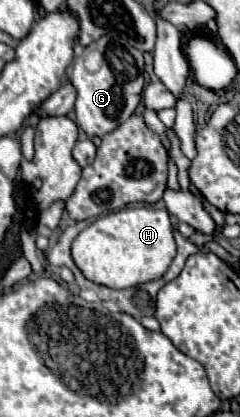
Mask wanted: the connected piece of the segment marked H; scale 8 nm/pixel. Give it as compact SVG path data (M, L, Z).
M145 205L125 207L95 219L77 235L71 251L73 261L89 281L111 289L127 289L163 277L177 253L169 213Z

